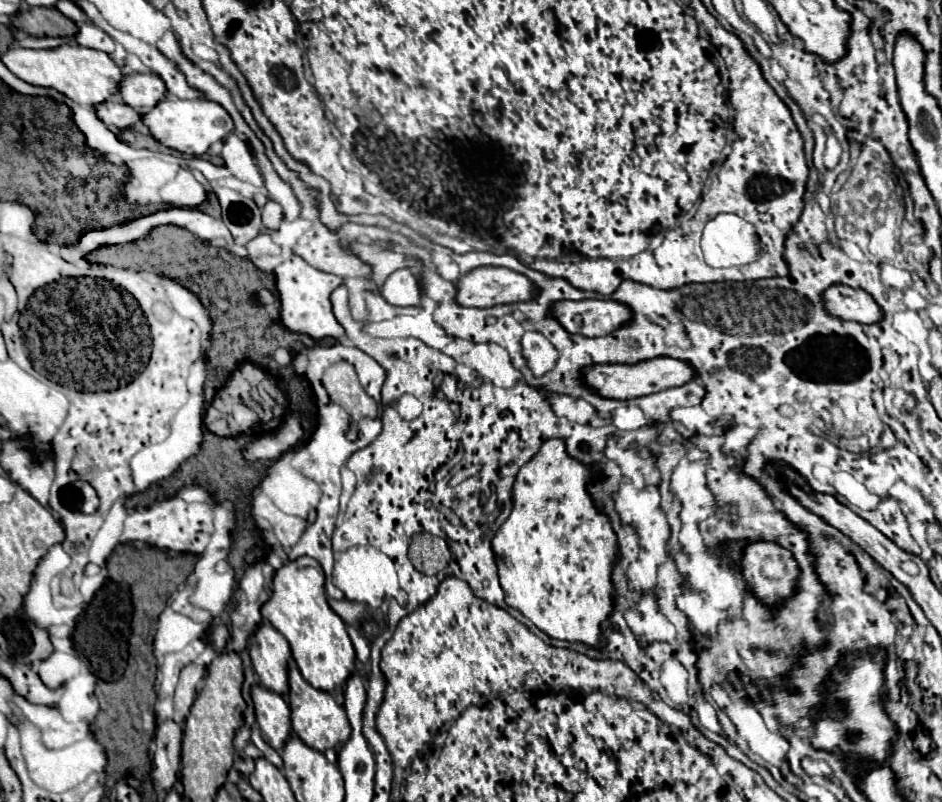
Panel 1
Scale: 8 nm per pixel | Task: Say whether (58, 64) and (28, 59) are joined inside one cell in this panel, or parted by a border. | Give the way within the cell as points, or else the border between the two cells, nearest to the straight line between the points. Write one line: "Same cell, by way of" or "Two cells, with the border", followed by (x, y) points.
Same cell, by way of (43, 59)

